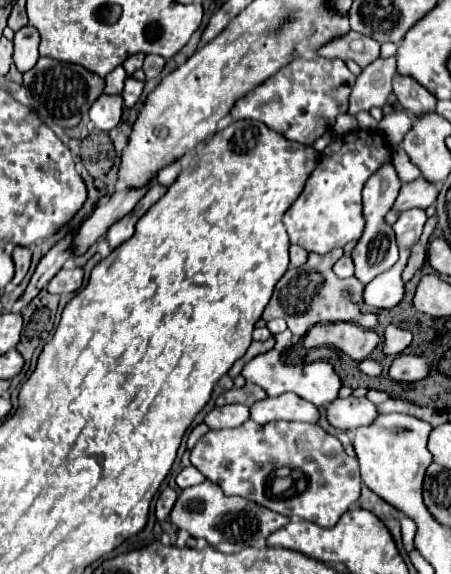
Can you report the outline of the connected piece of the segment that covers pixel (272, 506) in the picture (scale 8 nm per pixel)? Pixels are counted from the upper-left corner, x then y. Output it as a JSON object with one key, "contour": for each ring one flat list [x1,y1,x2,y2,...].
{"contour":[[247,420,239,428,231,430,209,430,191,450,191,464,213,484,221,486,227,496,241,496,253,500,273,512,285,516,297,516,319,524,321,528,331,528,337,520,357,502,361,492,361,474,357,458,345,454,341,442,327,434,319,424,305,422,267,422,255,424]]}

